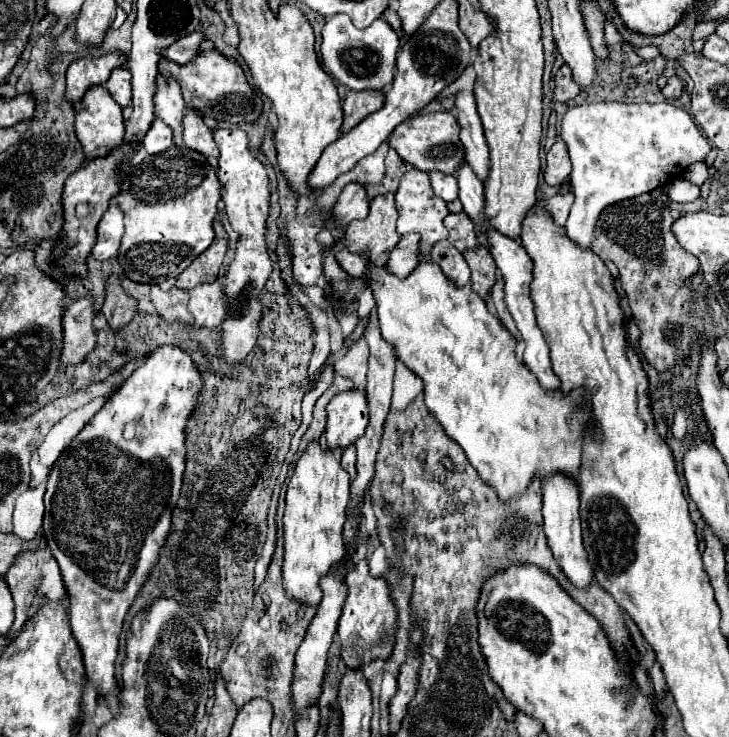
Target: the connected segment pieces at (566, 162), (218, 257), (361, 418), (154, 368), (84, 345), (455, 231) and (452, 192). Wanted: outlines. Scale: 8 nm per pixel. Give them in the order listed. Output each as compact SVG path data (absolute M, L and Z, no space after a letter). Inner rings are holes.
M558 139L552 149L546 155L546 171L544 171L544 179L548 185L562 185L562 181L568 179L572 167L570 167L570 157L566 151L566 143L562 143L562 139Z
M214 221L214 241L212 245L200 253L176 279L176 285L180 289L194 289L196 285L202 285L202 283L210 283L218 277L218 271L220 271L220 265L224 261L224 255L226 255L226 249L228 249L228 235L222 227L220 221Z
M348 389L338 393L326 407L328 423L326 423L326 445L328 449L342 447L346 449L358 437L364 435L368 425L368 407L366 407L366 391Z
M162 345L158 349L154 349L148 357L146 363L142 363L106 401L106 405L86 423L86 427L74 437L74 441L70 443L68 449L64 449L64 453L58 457L58 461L54 463L54 469L50 471L50 481L48 481L48 489L44 495L44 503L46 503L46 513L44 513L44 535L48 541L48 547L54 555L54 559L60 565L68 595L70 595L70 625L74 631L74 637L82 649L84 655L84 665L86 665L86 675L88 679L96 685L100 697L106 695L114 695L120 697L122 687L116 679L116 655L118 655L118 647L120 647L120 633L122 633L122 625L124 625L124 617L130 609L130 605L134 603L136 595L140 593L140 587L146 583L146 579L150 577L150 571L154 567L154 563L158 563L158 555L160 549L166 545L166 535L170 533L170 519L172 519L172 511L176 507L176 501L180 497L180 487L182 487L182 475L184 475L184 467L186 467L186 419L190 419L190 411L194 411L194 403L198 403L198 391L202 391L202 375L196 367L196 363L192 361L190 353L186 353L180 347L172 347L172 345Z
M76 299L66 305L64 311L64 349L62 363L80 363L96 347L96 329L92 325L96 317L96 305L88 299Z
M462 211L462 213L450 213L450 215L444 219L444 225L446 225L446 229L448 229L448 241L450 241L458 251L468 251L468 249L480 247L476 229L474 229L470 217L468 217L464 211Z
M430 171L428 175L430 175L432 189L440 199L444 199L446 203L458 199L458 183L454 175L444 175L440 171Z

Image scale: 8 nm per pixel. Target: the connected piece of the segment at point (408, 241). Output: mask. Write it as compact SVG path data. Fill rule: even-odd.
M418 233L404 235L398 241L398 245L394 247L394 251L390 253L386 271L390 271L392 275L398 275L400 279L410 275L414 271L414 267L418 265L418 241L420 241Z

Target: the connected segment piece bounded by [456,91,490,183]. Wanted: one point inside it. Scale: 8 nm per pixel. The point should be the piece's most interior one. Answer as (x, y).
(477, 154)

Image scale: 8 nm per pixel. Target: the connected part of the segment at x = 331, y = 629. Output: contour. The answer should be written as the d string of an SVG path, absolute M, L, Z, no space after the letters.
M348 561L336 563L336 567L330 569L328 575L320 579L320 589L322 589L322 601L318 605L316 617L310 621L310 627L306 631L304 641L300 643L296 651L296 661L294 661L294 683L292 683L292 695L294 695L294 711L296 717L300 717L302 711L312 707L318 701L318 695L322 693L322 681L326 675L326 655L332 645L332 637L338 629L338 619L342 615L342 607L346 601L346 587L344 587L344 577L348 571Z

